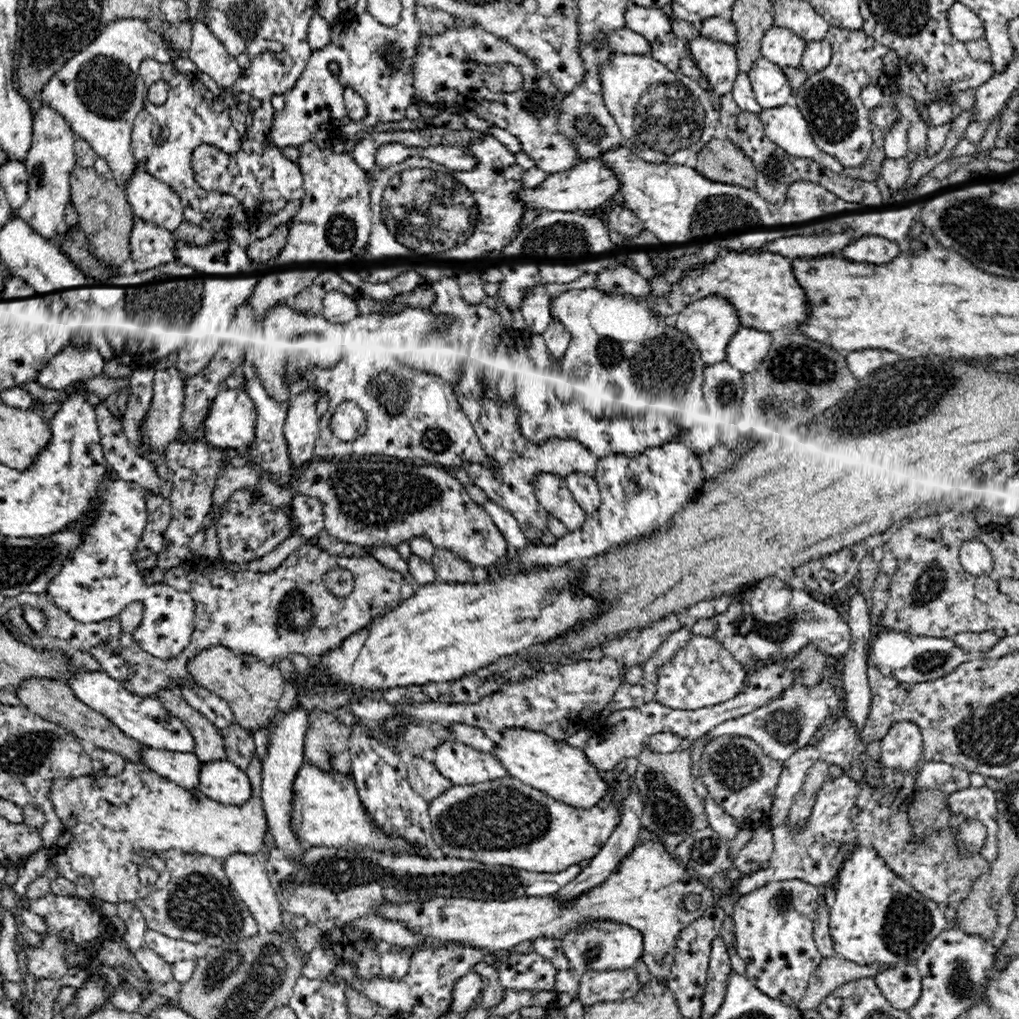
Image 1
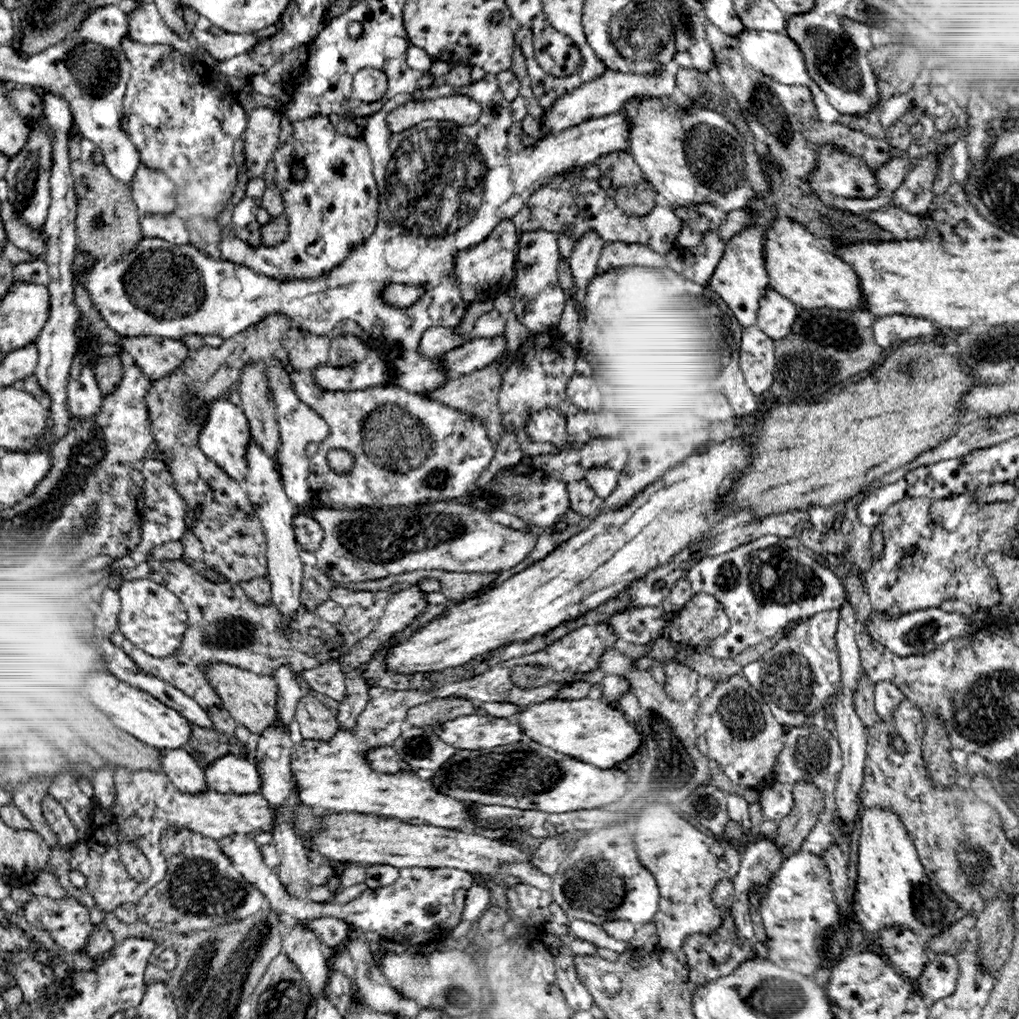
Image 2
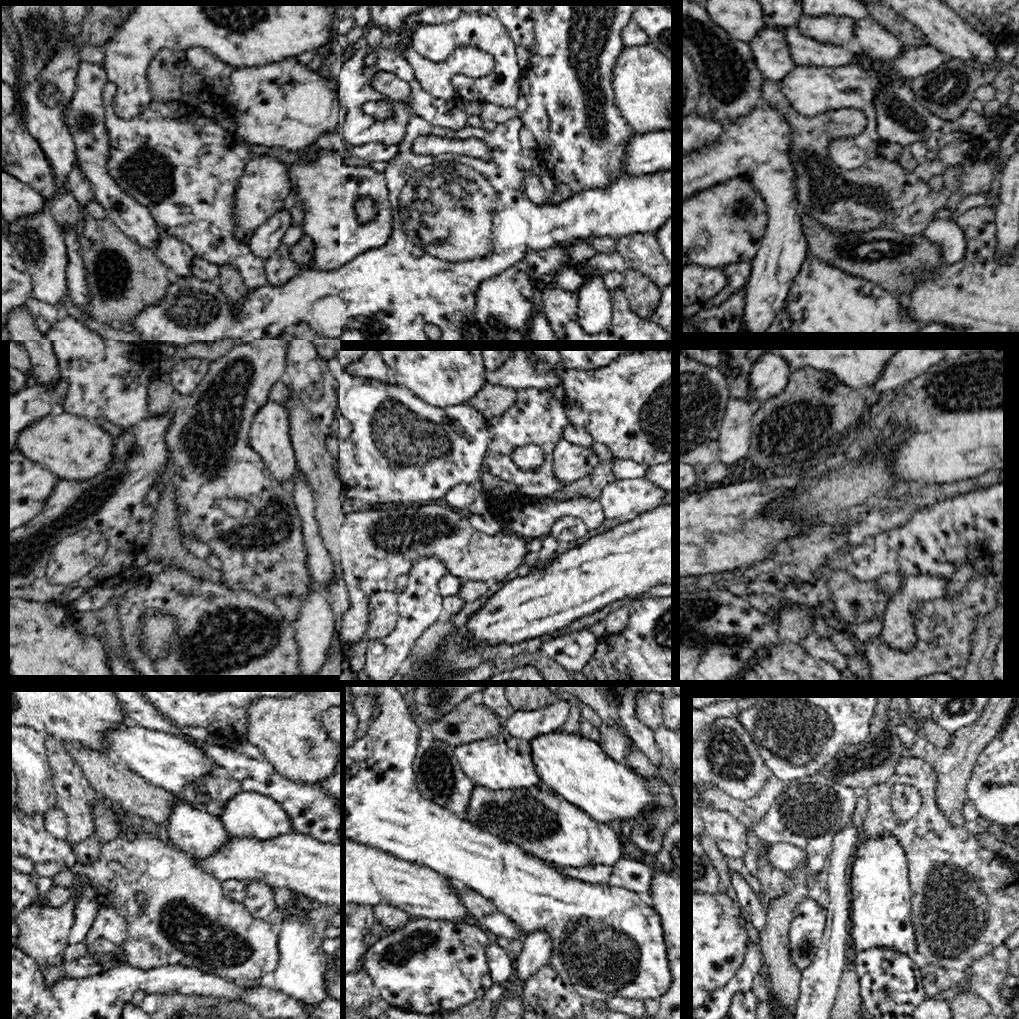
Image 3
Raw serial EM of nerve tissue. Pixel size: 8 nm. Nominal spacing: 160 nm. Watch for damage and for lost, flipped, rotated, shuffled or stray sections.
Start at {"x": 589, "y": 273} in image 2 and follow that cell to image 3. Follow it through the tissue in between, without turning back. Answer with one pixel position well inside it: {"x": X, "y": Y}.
{"x": 595, "y": 311}

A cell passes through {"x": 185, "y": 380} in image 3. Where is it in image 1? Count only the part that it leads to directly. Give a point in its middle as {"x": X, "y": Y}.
{"x": 194, "y": 360}

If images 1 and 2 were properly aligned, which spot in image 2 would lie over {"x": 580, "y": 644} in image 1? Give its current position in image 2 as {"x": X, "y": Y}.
{"x": 591, "y": 608}

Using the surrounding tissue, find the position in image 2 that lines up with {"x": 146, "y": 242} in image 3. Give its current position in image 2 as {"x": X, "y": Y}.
{"x": 135, "y": 204}

